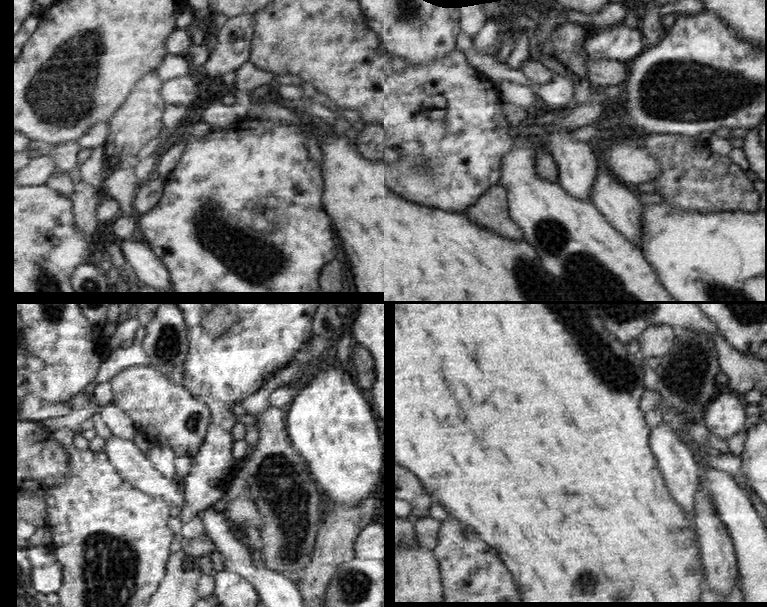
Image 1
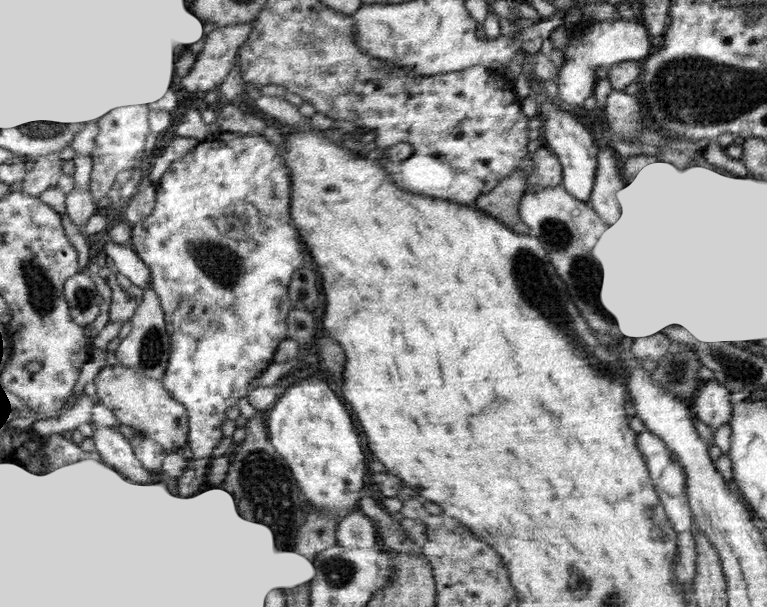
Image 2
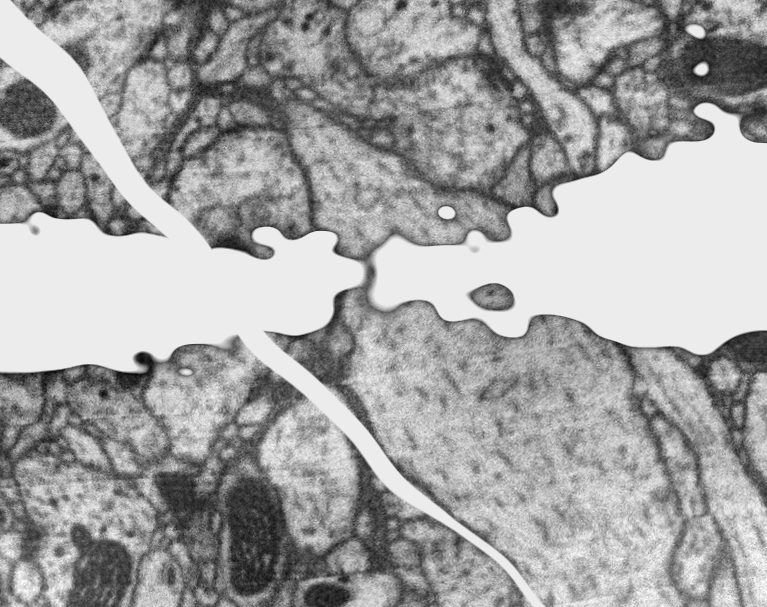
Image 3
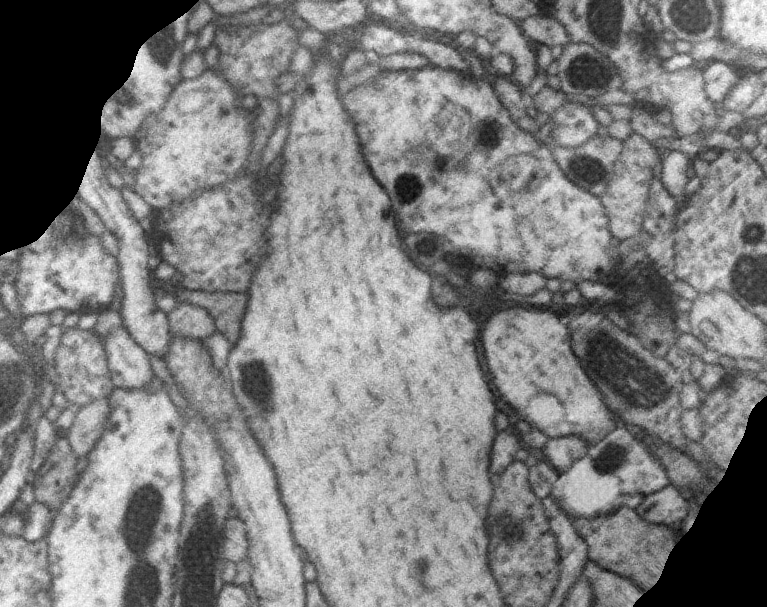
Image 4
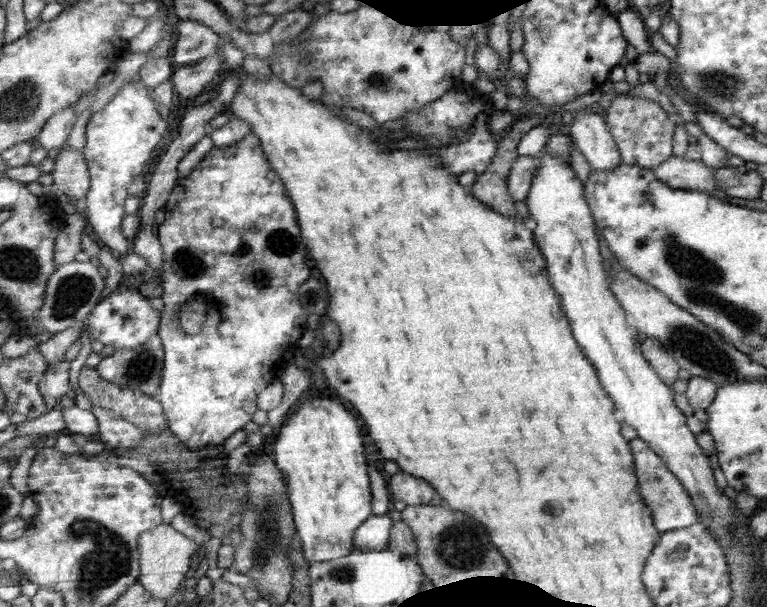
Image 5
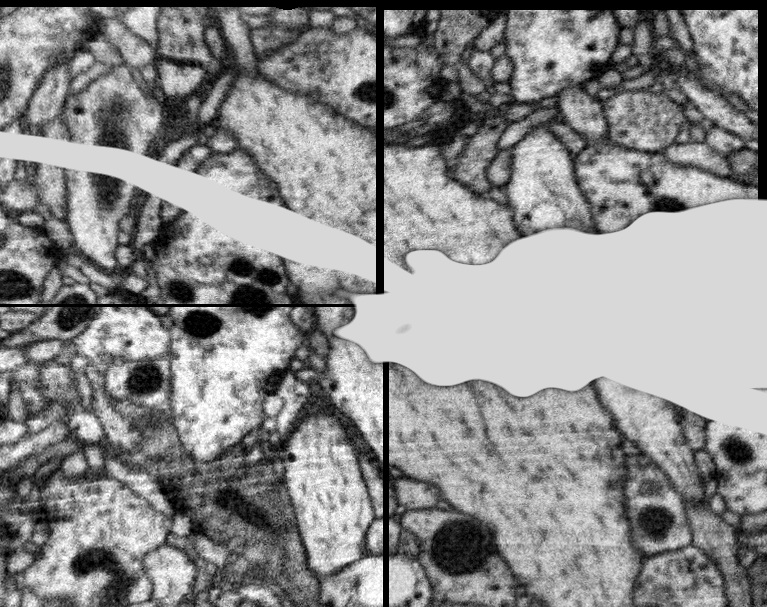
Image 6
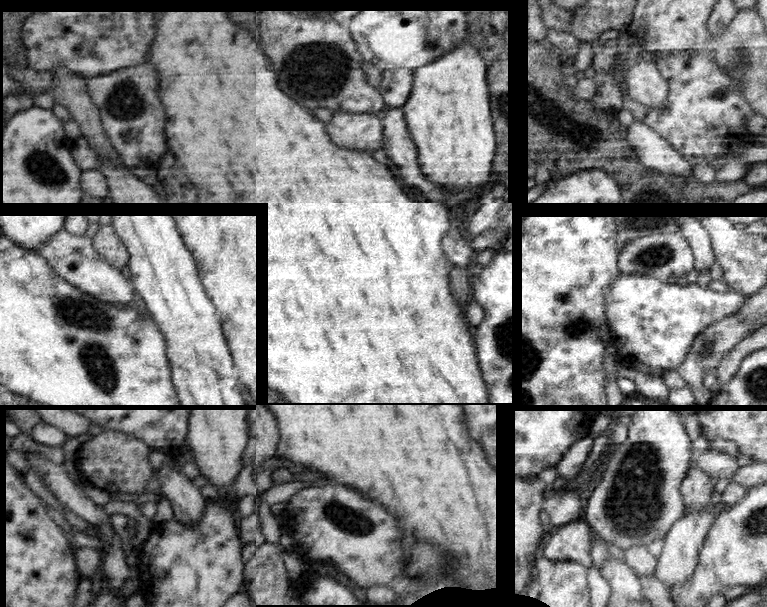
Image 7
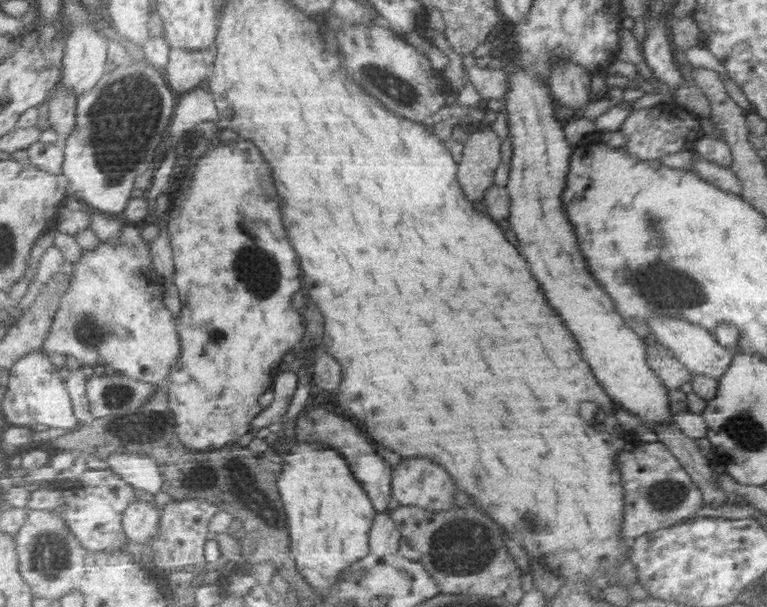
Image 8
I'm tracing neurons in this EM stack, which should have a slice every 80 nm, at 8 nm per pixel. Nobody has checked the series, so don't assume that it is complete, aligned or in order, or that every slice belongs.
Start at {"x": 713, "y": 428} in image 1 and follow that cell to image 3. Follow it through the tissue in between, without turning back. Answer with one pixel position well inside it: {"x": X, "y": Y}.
{"x": 724, "y": 374}

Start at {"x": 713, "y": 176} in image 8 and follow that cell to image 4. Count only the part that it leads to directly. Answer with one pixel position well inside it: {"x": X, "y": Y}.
{"x": 85, "y": 432}

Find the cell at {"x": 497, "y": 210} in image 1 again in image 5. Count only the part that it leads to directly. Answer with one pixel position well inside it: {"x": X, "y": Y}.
{"x": 493, "y": 188}

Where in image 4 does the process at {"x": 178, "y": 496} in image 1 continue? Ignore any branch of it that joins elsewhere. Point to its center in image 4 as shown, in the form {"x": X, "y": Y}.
{"x": 674, "y": 180}

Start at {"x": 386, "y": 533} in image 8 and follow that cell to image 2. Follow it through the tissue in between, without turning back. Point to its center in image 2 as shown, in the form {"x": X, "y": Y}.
{"x": 357, "y": 531}

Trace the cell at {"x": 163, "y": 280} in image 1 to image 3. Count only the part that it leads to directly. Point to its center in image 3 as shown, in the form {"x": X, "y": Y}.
{"x": 139, "y": 129}

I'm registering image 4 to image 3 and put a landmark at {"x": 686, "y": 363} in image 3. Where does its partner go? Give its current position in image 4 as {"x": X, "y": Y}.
{"x": 253, "y": 572}

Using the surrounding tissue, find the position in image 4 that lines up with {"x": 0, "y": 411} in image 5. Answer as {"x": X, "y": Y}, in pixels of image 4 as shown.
{"x": 723, "y": 97}

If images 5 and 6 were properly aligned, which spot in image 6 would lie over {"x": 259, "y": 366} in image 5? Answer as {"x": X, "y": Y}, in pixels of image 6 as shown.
{"x": 260, "y": 374}

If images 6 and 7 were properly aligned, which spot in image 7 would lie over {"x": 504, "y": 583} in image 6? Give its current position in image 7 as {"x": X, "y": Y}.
{"x": 271, "y": 31}

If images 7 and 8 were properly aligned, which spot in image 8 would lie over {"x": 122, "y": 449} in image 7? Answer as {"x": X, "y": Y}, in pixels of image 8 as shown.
{"x": 643, "y": 146}

